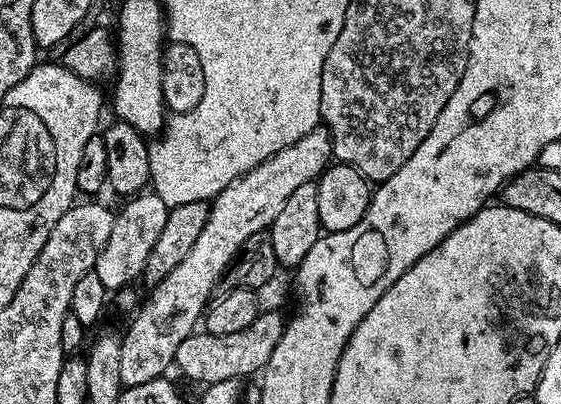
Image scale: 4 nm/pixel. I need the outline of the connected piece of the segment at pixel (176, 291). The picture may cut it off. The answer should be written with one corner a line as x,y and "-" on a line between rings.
318,127
307,131
307,135
303,135
303,139
299,139
297,142
291,143
291,147
283,147
283,151
275,151
275,155
271,155
271,159
259,163
259,167
247,171
247,175
235,179
227,187
223,187
223,191
219,191
219,195
213,198
209,206
207,224
203,227
195,247
191,247
191,252
183,258
183,263
176,265
158,285
152,286
153,294
150,295
149,302
146,305
144,302
136,310
135,316
132,318
134,321
130,323
129,330
121,337
119,379
122,386
151,383
151,379
166,376
170,372
168,369
169,367
171,369
174,364
179,345
198,328
199,322
214,296
213,288
216,290
220,286
226,269
233,264
235,258
244,249
247,239
251,239
251,235
256,233
266,232
272,225
275,215
279,215
279,211
283,211
285,200
297,188
303,187
303,183
316,182
333,160
331,135
328,129

